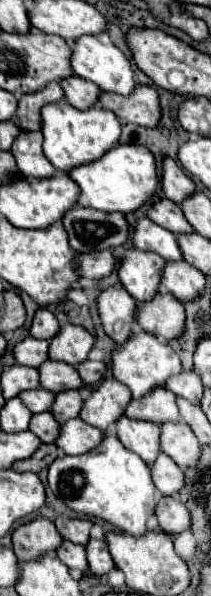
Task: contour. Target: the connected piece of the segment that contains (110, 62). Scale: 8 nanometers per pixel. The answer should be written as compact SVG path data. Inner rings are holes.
M100 33L99 35L83 35L83 39L77 39L75 47L73 47L71 67L79 77L97 83L107 93L131 95L137 87L137 79L135 79L135 73L131 69L131 63L121 49L104 42L103 39L107 39L107 37L109 38L107 33Z

